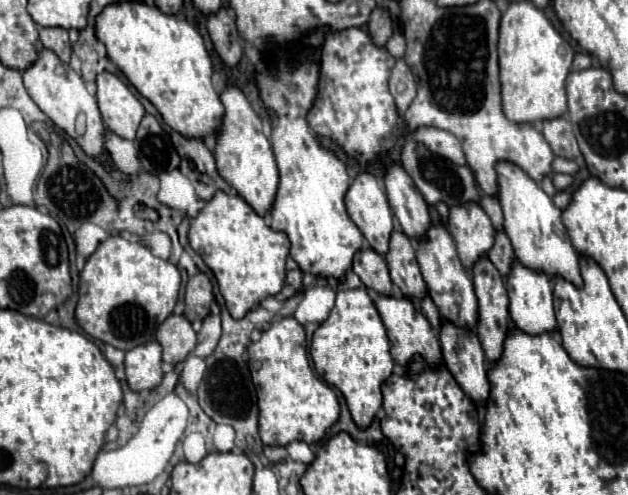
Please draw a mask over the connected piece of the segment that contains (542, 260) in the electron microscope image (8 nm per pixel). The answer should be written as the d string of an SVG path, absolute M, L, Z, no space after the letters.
M497 162L497 200L503 208L505 216L505 232L513 244L515 256L529 268L545 272L549 276L563 276L565 280L581 286L579 276L579 254L566 234L561 222L561 210L553 204L553 200L541 190L539 182L529 178L527 172L517 168L513 162Z

